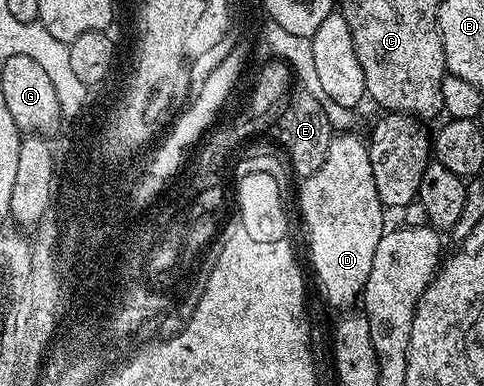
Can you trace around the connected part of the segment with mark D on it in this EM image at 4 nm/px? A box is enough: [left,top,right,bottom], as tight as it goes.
[299,134,386,310]

